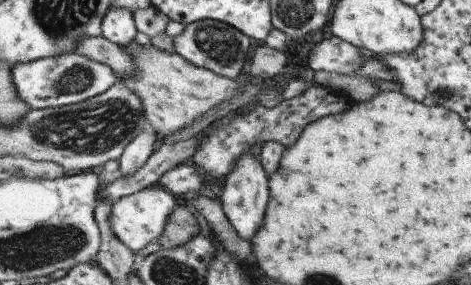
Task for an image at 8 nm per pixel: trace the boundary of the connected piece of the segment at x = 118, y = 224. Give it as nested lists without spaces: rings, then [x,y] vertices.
[[[159,184],[148,186],[145,190],[131,196],[124,196],[113,204],[113,210],[111,210],[113,232],[133,252],[141,252],[151,242],[159,241],[164,235],[165,228],[168,227],[169,216],[176,210],[176,206],[175,196],[168,189],[161,188]]]

